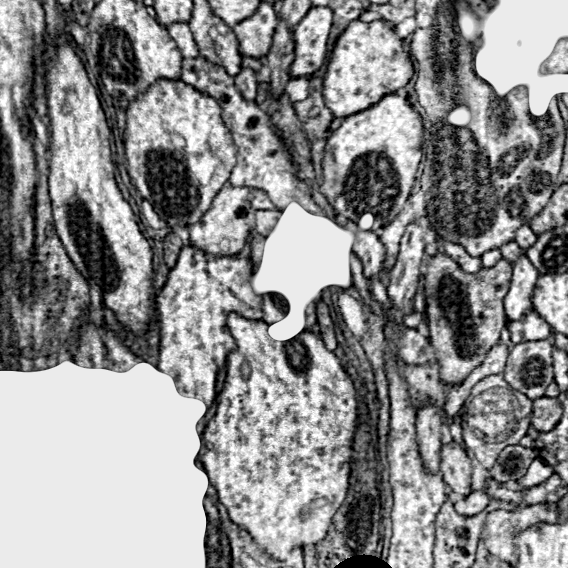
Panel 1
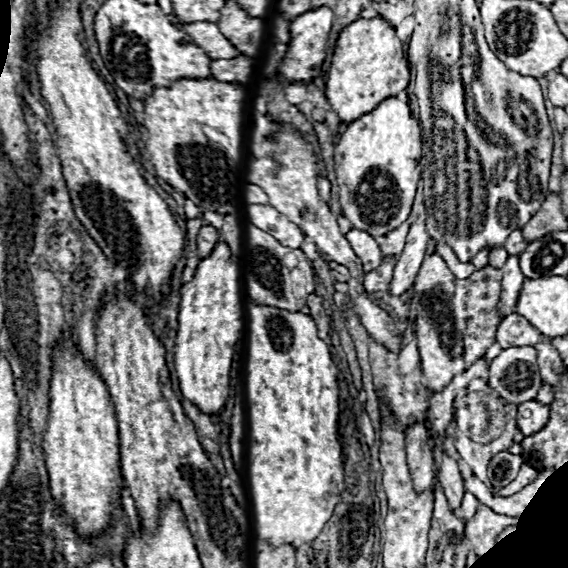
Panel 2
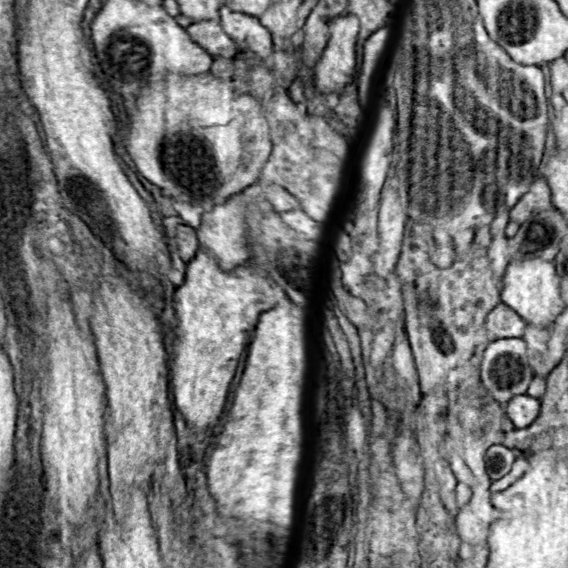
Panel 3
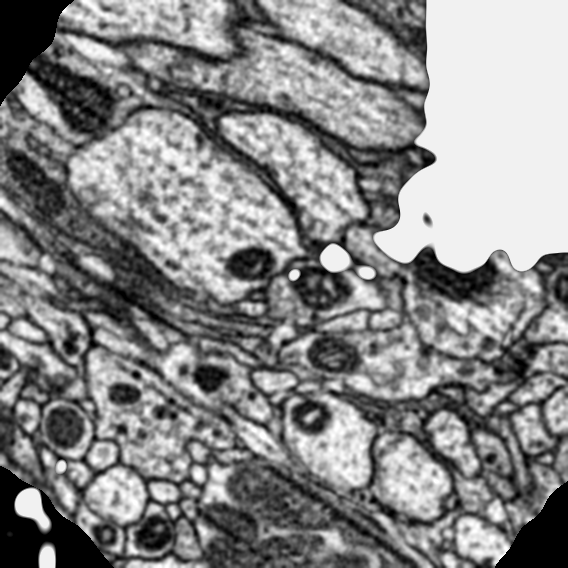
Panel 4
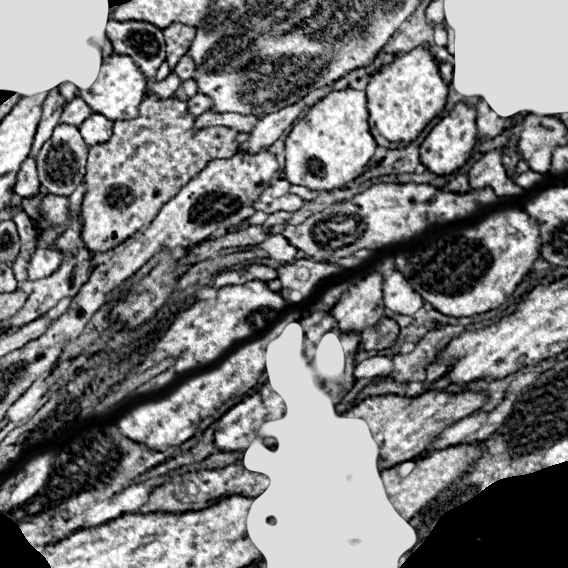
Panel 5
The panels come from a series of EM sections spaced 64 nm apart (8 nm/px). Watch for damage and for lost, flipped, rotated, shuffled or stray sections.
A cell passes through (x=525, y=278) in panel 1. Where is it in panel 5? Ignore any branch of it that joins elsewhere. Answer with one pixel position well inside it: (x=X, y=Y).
(x=162, y=90)

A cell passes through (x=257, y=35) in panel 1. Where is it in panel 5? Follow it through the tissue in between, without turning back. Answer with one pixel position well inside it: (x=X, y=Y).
(x=539, y=133)

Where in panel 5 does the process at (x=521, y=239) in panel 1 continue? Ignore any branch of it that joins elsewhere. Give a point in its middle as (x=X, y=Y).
(x=184, y=69)

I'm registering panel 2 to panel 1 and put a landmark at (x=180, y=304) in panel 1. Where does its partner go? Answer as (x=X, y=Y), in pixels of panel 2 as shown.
(x=206, y=292)

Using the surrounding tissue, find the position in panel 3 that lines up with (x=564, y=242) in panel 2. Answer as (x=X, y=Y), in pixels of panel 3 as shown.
(x=550, y=228)

